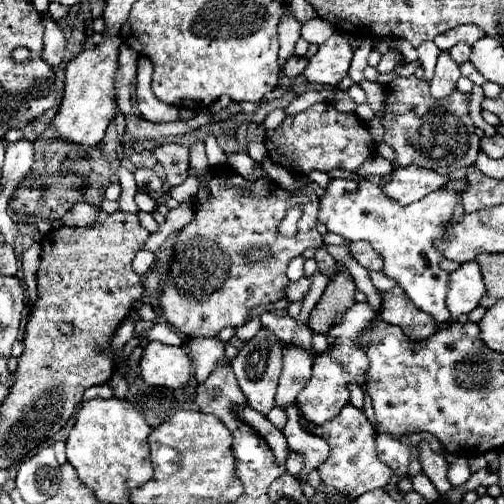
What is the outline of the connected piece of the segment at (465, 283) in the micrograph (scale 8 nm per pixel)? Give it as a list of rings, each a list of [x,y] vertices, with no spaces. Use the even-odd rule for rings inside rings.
[[[475,261],[463,263],[457,271],[449,273],[447,309],[451,311],[451,319],[441,327],[453,325],[461,315],[469,315],[475,307],[479,307],[483,295],[485,295],[483,275],[481,267]]]

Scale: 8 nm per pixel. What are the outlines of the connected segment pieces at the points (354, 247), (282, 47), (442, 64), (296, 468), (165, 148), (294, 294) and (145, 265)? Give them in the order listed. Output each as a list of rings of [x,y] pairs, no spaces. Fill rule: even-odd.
[[[365,241],[349,243],[349,251],[351,251],[351,257],[357,259],[357,263],[361,267],[365,267],[369,271],[381,271],[383,269],[383,259]]]
[[[287,11],[279,23],[279,67],[281,69],[295,51],[295,43],[301,37],[299,29],[301,29],[301,23],[297,19],[293,19],[291,11]]]
[[[441,51],[439,59],[437,59],[437,67],[435,67],[435,75],[431,79],[431,95],[441,99],[447,93],[451,93],[455,89],[457,79],[461,77],[459,73],[459,65],[455,65],[455,61],[451,59],[449,51]]]
[[[289,451],[289,455],[287,455],[287,471],[297,477],[297,475],[301,475],[303,467],[305,467],[303,455],[297,453],[297,451]]]
[[[165,143],[165,145],[157,145],[151,153],[165,167],[165,175],[167,175],[169,187],[177,187],[177,185],[181,185],[187,179],[189,149],[185,145]]]
[[[301,277],[297,283],[289,283],[289,287],[285,291],[285,297],[289,301],[299,301],[307,293],[307,289],[309,289],[311,283],[313,283],[313,277]]]
[[[141,249],[141,251],[135,255],[135,259],[133,259],[133,269],[135,269],[135,273],[145,275],[145,273],[149,271],[149,267],[151,267],[151,253],[145,251],[145,249]]]

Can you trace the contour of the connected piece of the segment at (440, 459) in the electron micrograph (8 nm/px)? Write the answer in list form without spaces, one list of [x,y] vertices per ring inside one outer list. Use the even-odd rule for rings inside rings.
[[[421,443],[419,445],[423,449],[423,457],[421,457],[421,467],[423,467],[423,473],[431,479],[431,483],[437,487],[437,491],[443,495],[451,489],[451,481],[447,477],[447,471],[449,471],[449,463],[447,459],[443,457],[443,453],[435,453],[427,447],[427,443]]]

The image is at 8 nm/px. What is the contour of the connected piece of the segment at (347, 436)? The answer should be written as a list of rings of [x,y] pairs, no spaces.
[[[345,405],[337,417],[333,417],[331,421],[327,421],[323,425],[313,425],[309,421],[305,421],[305,423],[311,433],[325,439],[331,447],[331,455],[319,467],[321,481],[327,487],[339,489],[349,499],[355,499],[355,497],[363,495],[365,491],[379,489],[389,483],[391,469],[387,469],[387,465],[383,465],[379,461],[377,451],[375,451],[375,427],[367,421],[365,413],[361,409],[355,409],[353,405]]]

